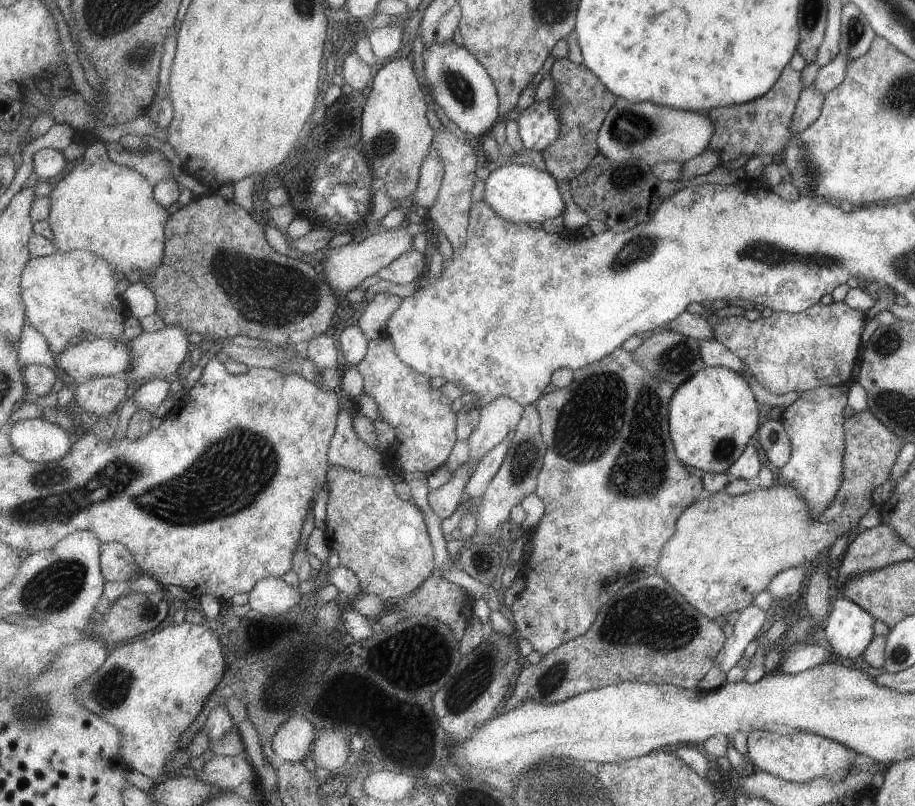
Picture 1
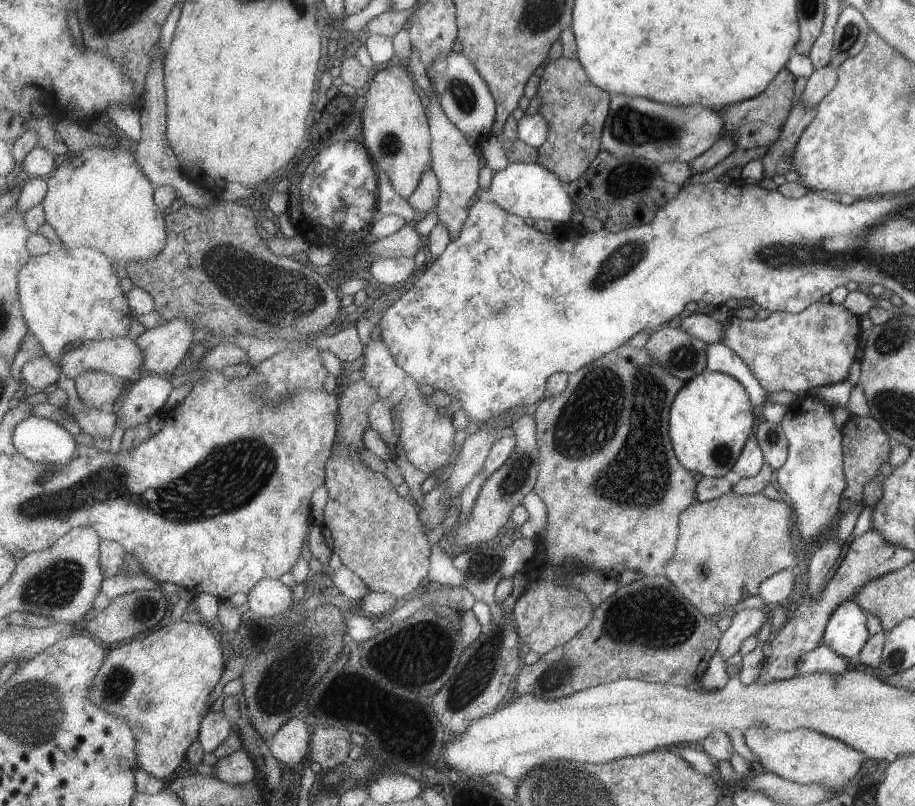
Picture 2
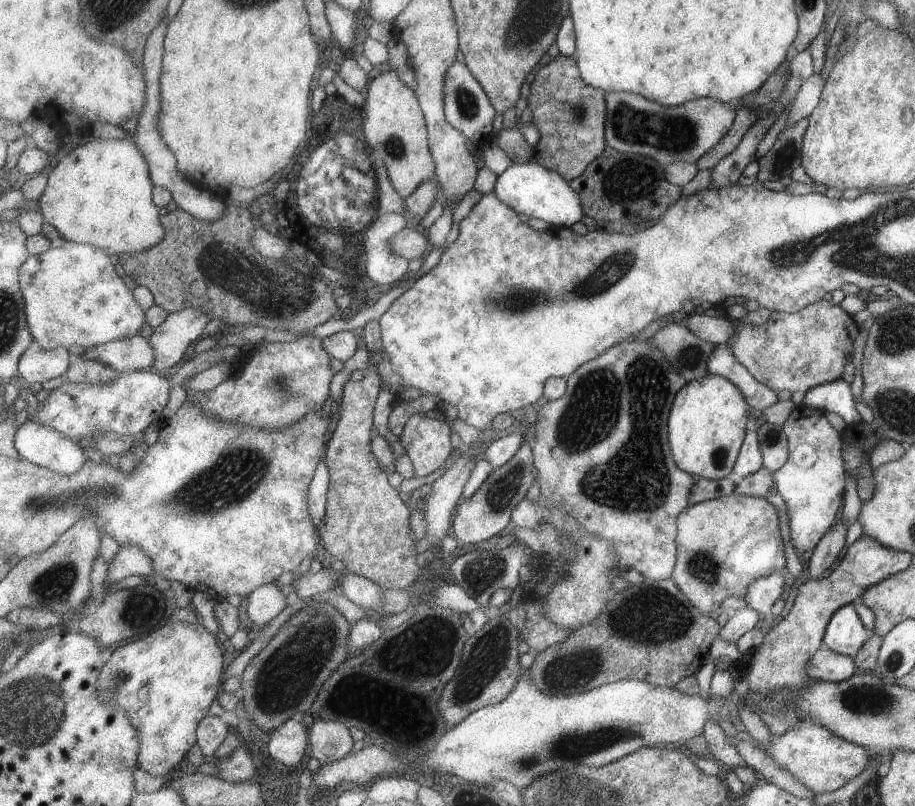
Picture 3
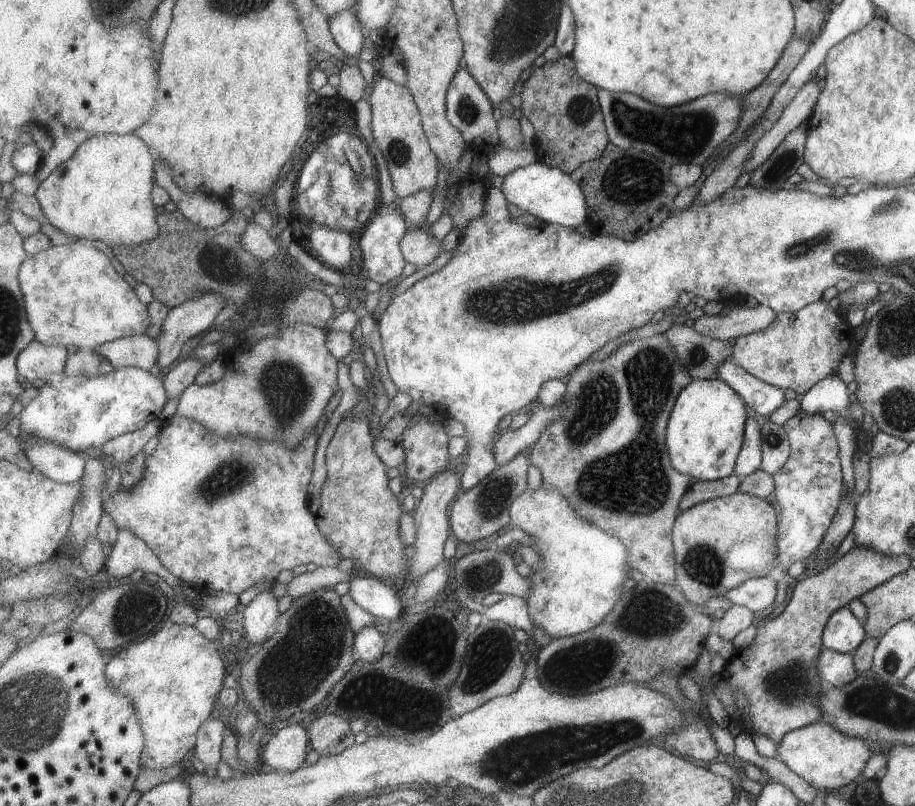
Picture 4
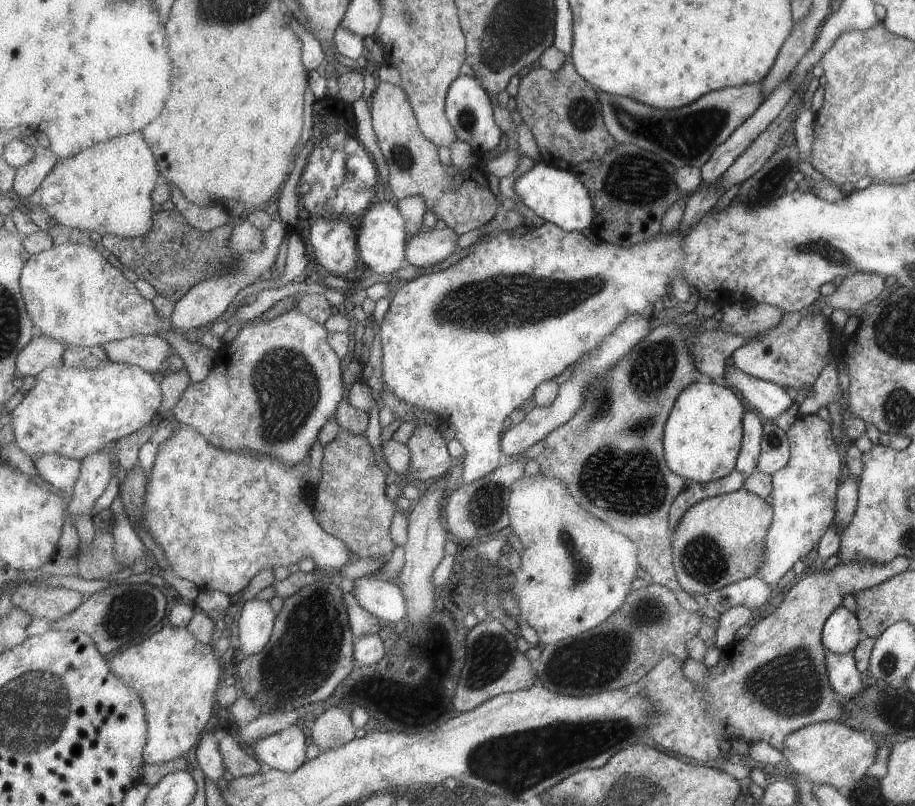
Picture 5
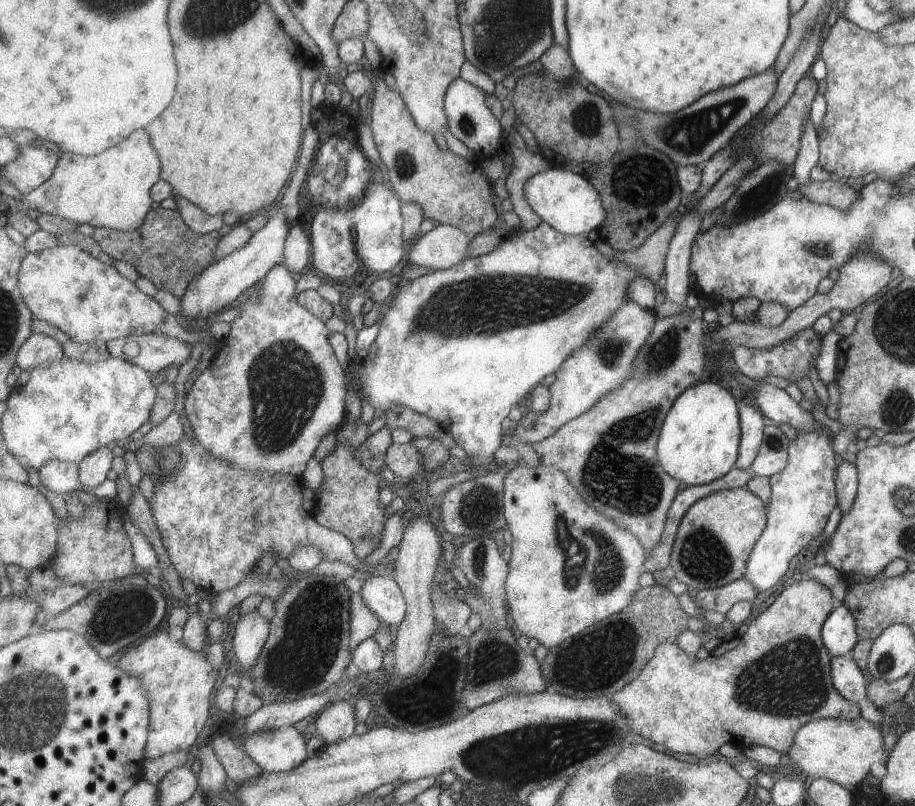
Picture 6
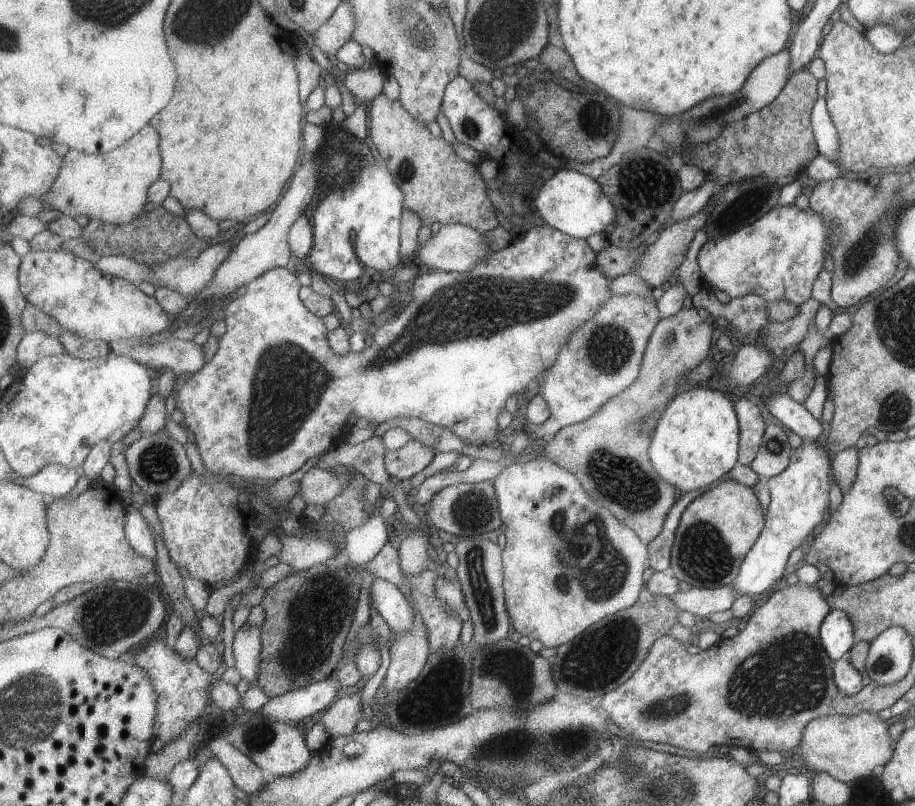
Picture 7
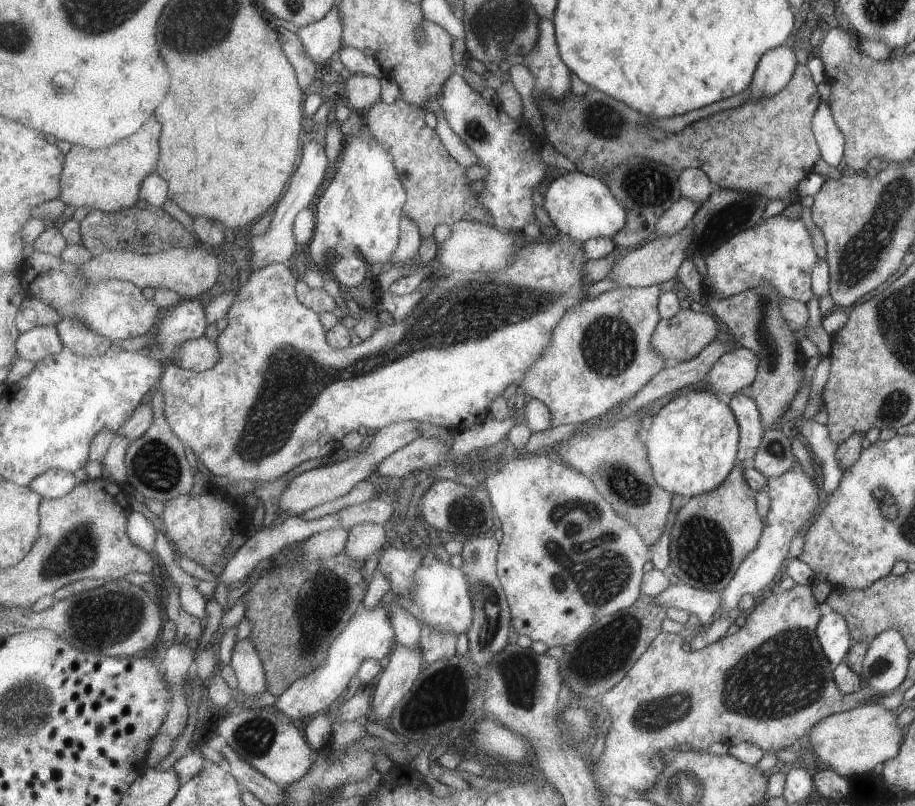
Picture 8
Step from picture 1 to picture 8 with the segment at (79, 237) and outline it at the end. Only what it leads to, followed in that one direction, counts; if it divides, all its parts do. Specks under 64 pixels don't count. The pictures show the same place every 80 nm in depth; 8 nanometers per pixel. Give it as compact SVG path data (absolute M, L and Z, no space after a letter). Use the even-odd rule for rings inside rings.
M153 114L135 134L115 146L93 150L72 145L62 170L62 193L57 199L61 199L67 206L86 206L90 207L91 211L104 213L119 213L123 209L136 207L141 199L140 188L143 181L158 166L162 150L161 136L161 124Z

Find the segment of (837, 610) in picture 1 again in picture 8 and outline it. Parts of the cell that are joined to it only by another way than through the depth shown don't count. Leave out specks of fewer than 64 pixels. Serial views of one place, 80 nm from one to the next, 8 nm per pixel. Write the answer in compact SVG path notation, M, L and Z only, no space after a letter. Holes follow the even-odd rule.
M825 610L817 626L817 637L822 651L835 666L844 660L853 645L850 629L842 614Z

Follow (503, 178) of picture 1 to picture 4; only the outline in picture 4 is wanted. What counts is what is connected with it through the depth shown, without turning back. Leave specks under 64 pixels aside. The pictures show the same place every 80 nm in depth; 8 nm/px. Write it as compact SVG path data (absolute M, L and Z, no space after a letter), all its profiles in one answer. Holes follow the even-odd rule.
M544 162L516 168L505 178L502 191L509 203L517 206L522 212L532 214L540 223L553 223L568 229L574 229L585 220L587 206L579 186L557 167L550 167Z

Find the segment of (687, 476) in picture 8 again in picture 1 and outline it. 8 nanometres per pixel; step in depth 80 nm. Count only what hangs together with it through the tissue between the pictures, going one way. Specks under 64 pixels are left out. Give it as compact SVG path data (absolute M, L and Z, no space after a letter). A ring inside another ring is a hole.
M703 367L677 385L670 403L670 440L680 462L703 473L725 473L757 430L757 402L739 373L727 367Z

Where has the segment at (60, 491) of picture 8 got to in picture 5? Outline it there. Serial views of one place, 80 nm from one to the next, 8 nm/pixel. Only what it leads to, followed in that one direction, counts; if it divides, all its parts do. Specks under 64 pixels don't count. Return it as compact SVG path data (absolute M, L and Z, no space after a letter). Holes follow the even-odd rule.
M43 453L34 463L38 475L59 491L73 490L82 471L82 461L57 453Z

